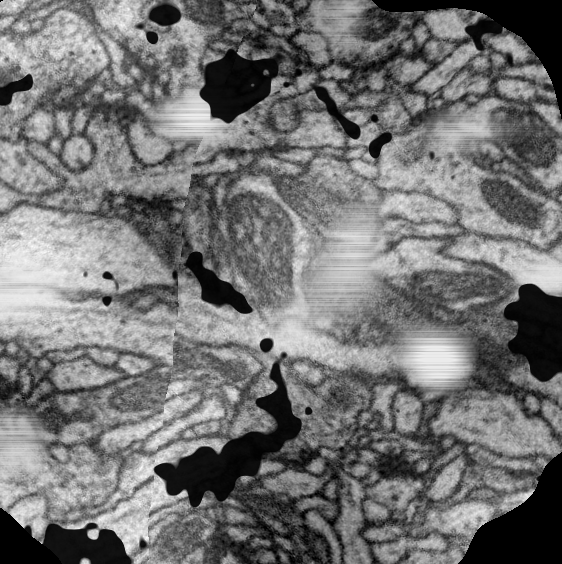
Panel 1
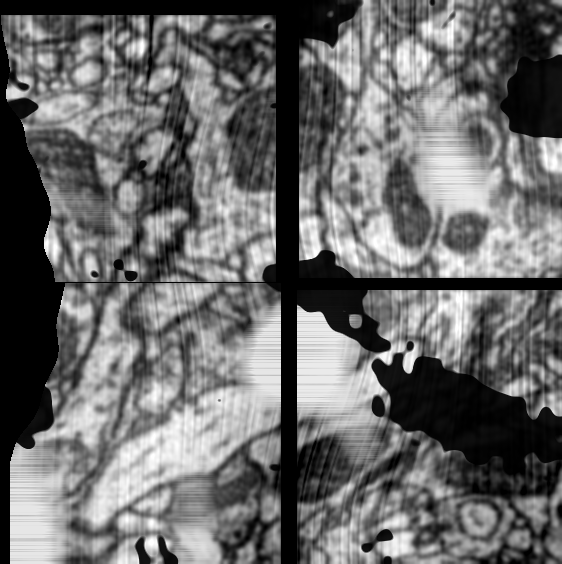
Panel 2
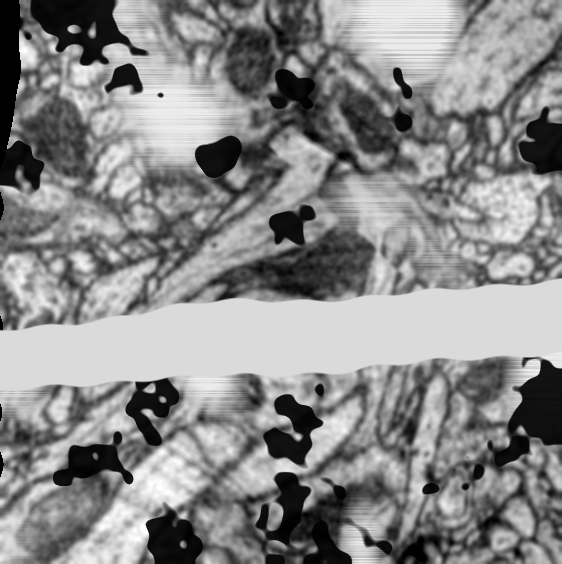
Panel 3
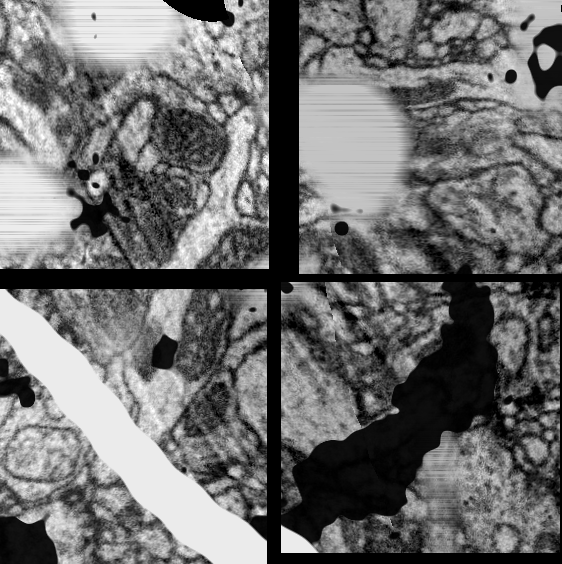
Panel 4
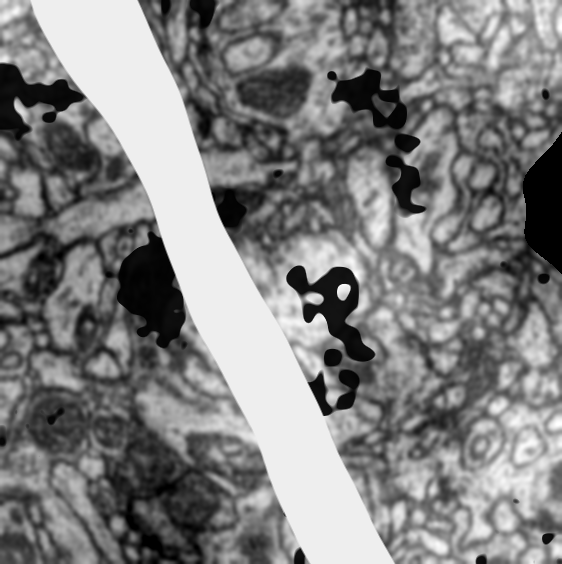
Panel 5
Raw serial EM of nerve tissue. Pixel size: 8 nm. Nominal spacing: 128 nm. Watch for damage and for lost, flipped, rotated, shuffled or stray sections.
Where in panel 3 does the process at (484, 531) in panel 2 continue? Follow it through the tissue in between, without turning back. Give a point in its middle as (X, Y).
(491, 489)

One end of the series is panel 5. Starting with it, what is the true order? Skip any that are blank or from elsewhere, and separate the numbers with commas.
5, 4, 1, 3, 2

